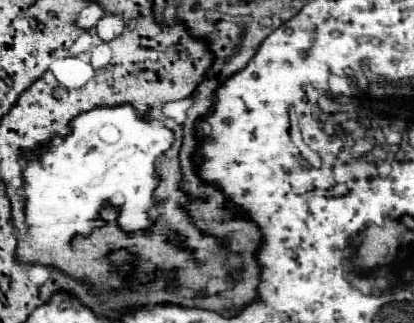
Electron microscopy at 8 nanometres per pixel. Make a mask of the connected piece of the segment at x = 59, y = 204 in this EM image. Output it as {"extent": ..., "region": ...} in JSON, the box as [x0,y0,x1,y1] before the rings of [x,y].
{"extent":[22,104,174,252],"region":[[[116,104],[116,106],[96,106],[92,110],[80,112],[70,122],[68,136],[54,136],[46,144],[40,144],[32,152],[22,154],[22,192],[24,192],[24,212],[28,234],[36,242],[40,250],[46,252],[72,252],[72,238],[82,236],[88,238],[94,228],[104,226],[106,222],[100,218],[100,210],[110,206],[110,198],[116,194],[124,196],[124,202],[116,206],[118,210],[118,226],[122,232],[148,232],[156,224],[156,200],[154,190],[158,186],[156,164],[158,158],[170,150],[174,142],[174,132],[166,128],[162,122],[154,122],[148,114],[138,112],[132,104]]]}

